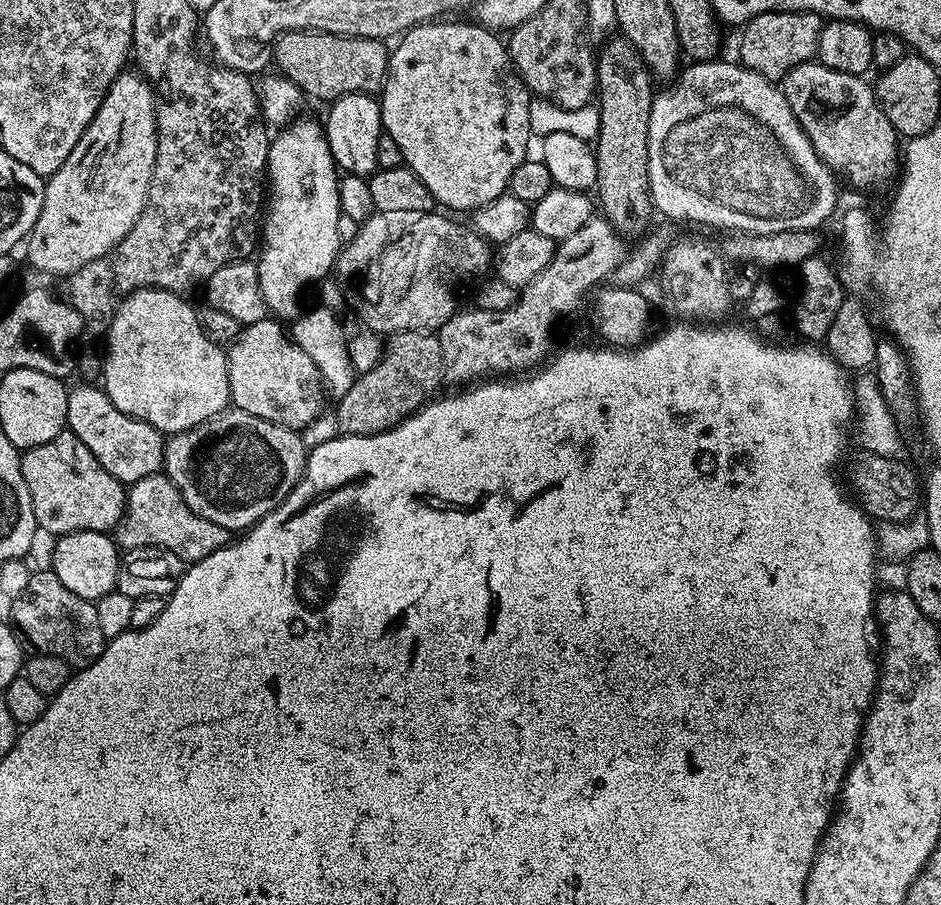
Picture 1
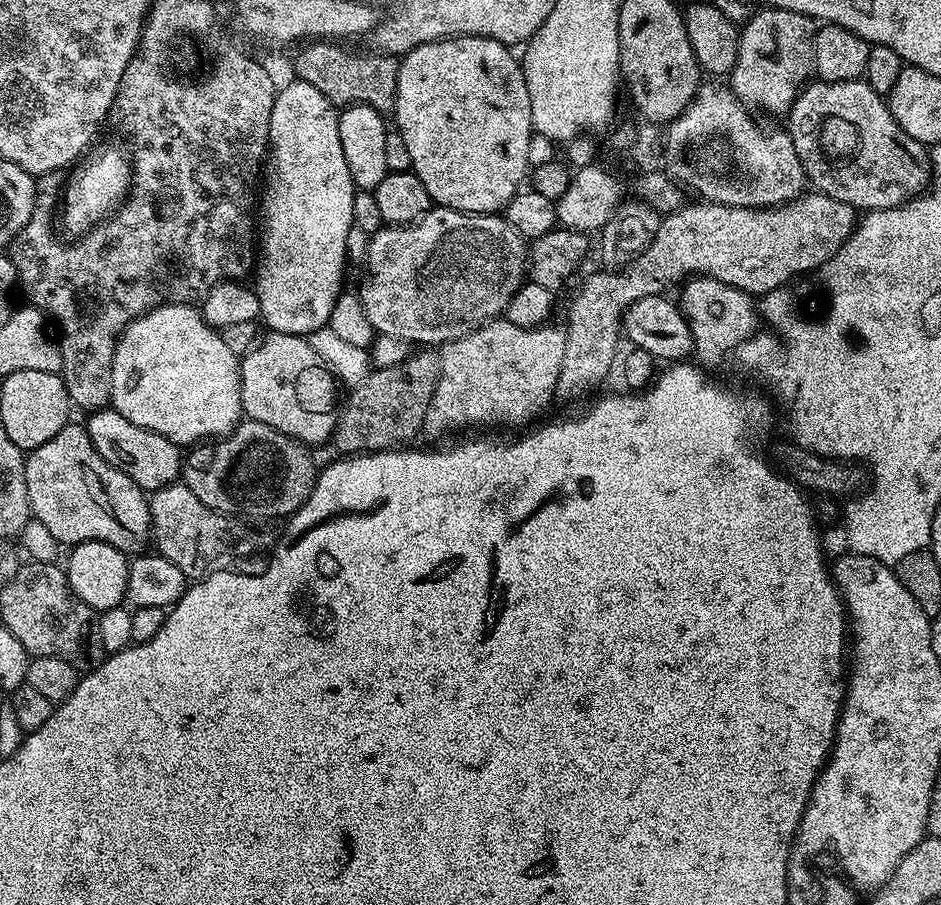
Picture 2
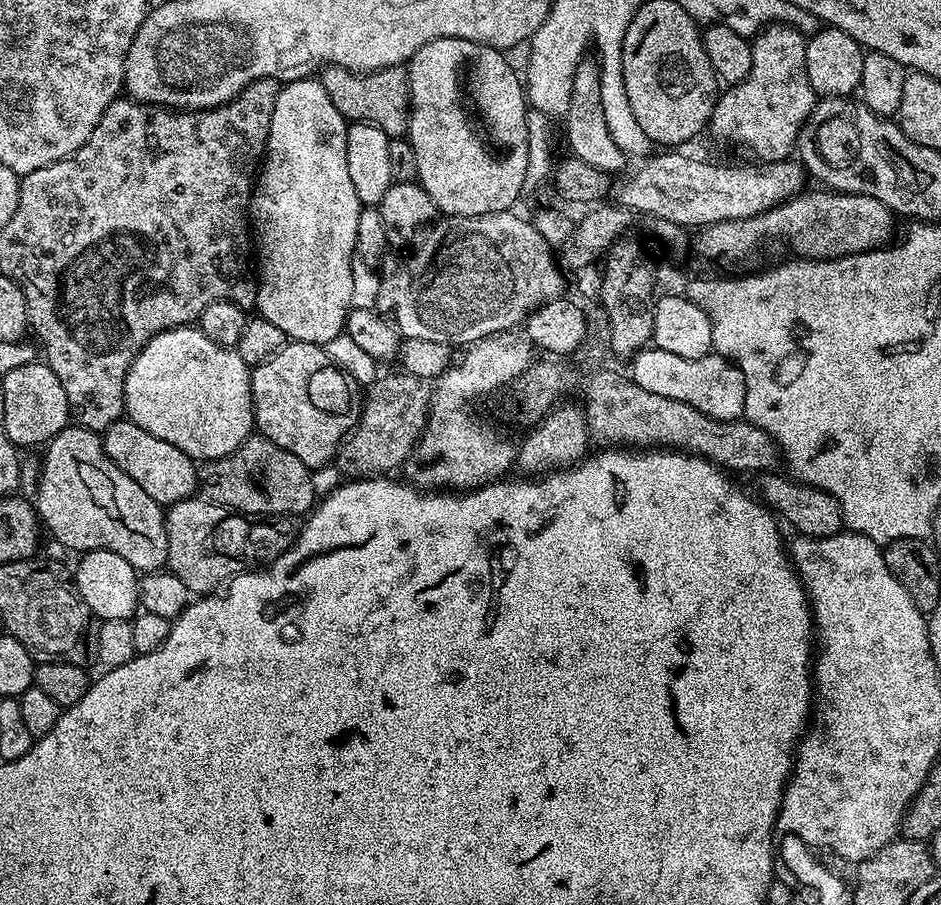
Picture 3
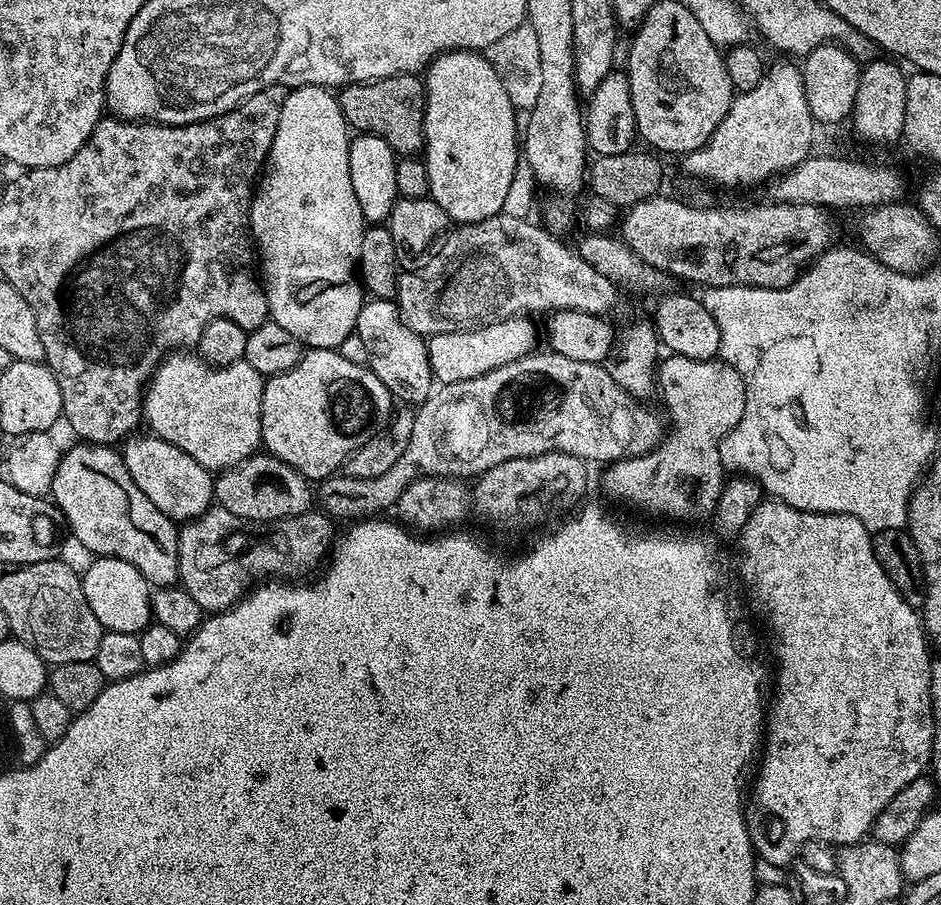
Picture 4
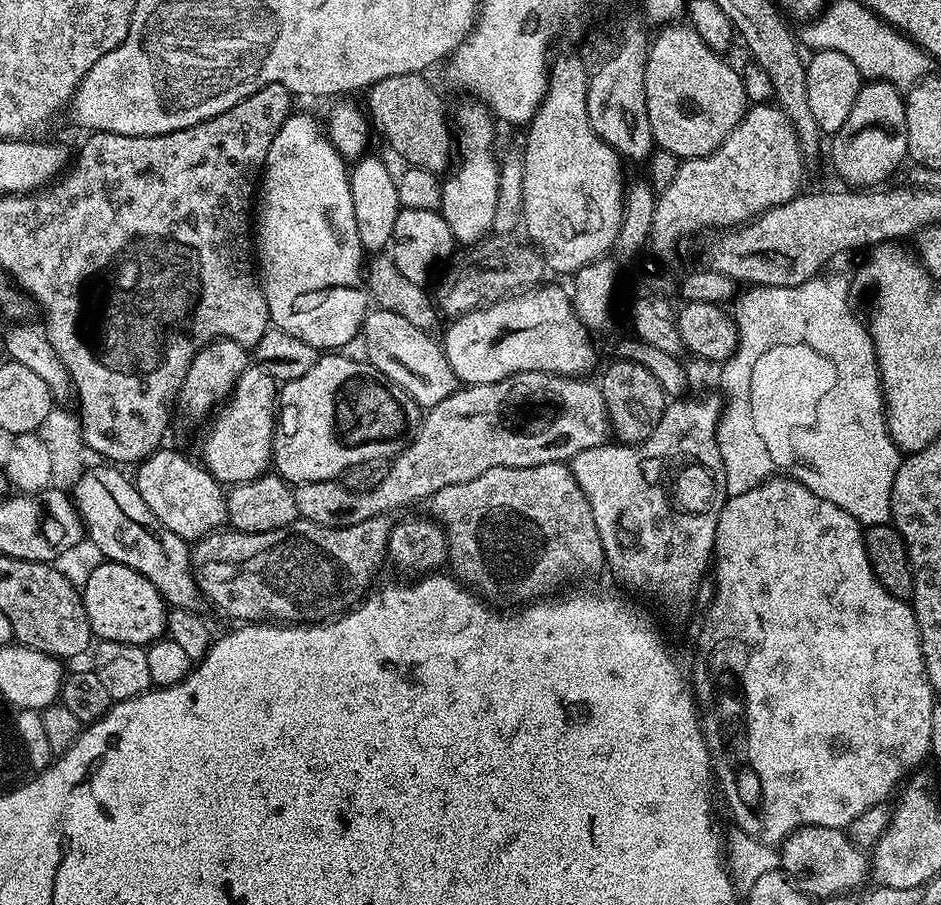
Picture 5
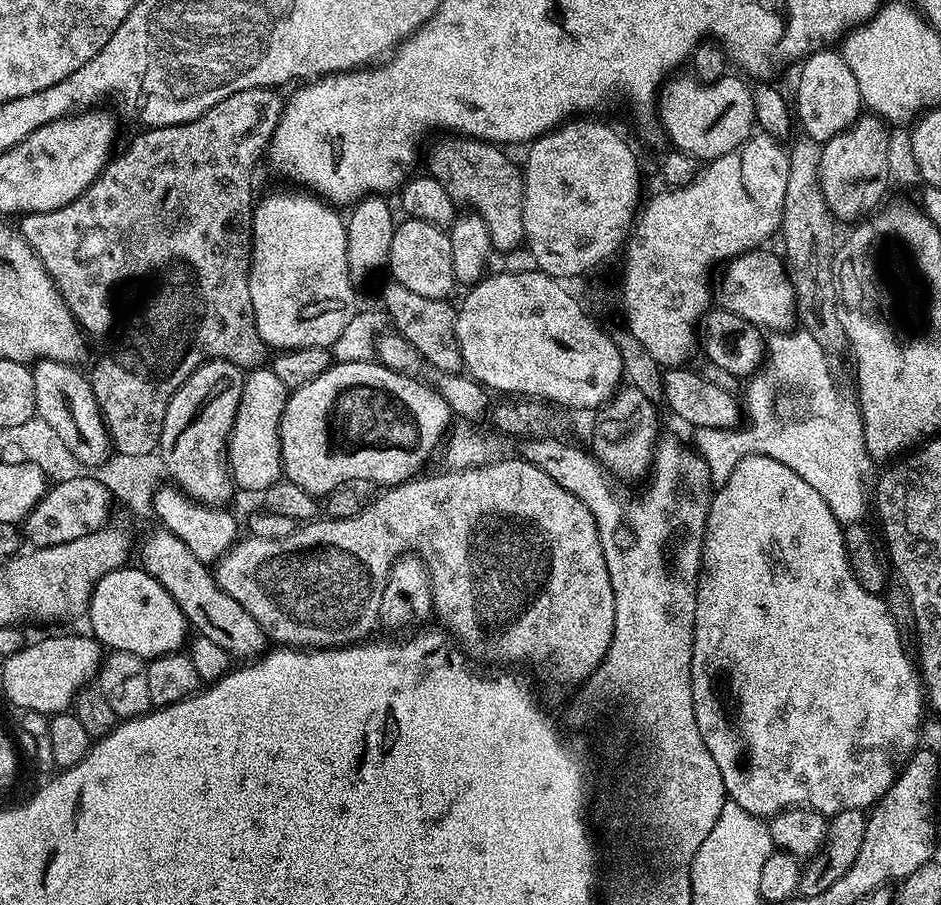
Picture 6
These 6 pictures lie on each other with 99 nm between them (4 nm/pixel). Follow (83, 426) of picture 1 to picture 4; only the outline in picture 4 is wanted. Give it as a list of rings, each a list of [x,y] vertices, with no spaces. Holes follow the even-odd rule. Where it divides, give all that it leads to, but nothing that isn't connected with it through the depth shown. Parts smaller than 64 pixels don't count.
[[[133,434],[123,441],[122,455],[134,486],[162,510],[174,522],[196,520],[214,504],[214,476],[209,469],[203,468],[190,454],[178,450],[161,436]]]

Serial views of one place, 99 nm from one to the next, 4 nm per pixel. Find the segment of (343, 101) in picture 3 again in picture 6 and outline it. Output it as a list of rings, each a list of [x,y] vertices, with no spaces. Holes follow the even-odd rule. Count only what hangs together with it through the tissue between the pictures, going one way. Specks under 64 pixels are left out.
[[[444,134],[441,137],[441,140],[433,142],[428,152],[427,175],[442,182],[446,194],[450,194],[457,205],[475,212],[482,222],[486,222],[486,230],[490,230],[492,246],[497,253],[510,251],[512,244],[524,240],[524,178],[521,165],[515,164],[501,145],[490,144],[487,140],[474,140],[471,136],[459,134]]]

